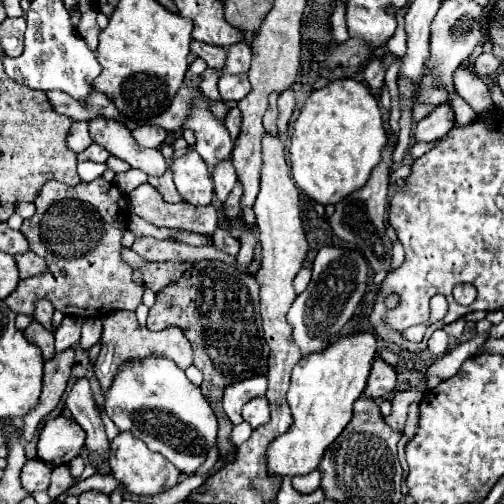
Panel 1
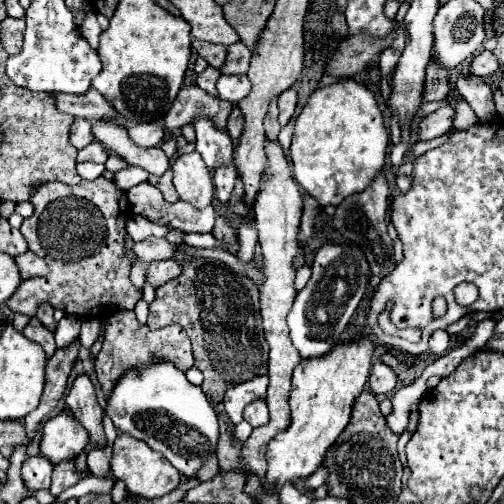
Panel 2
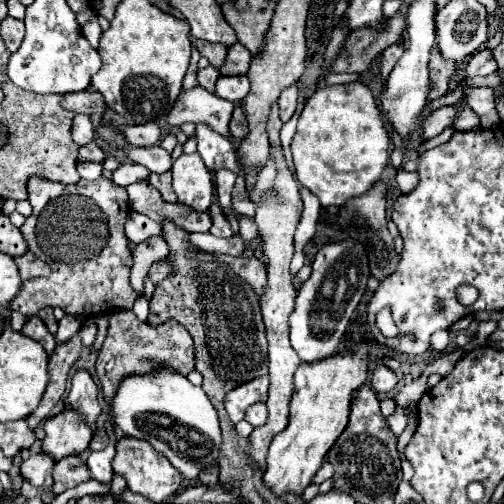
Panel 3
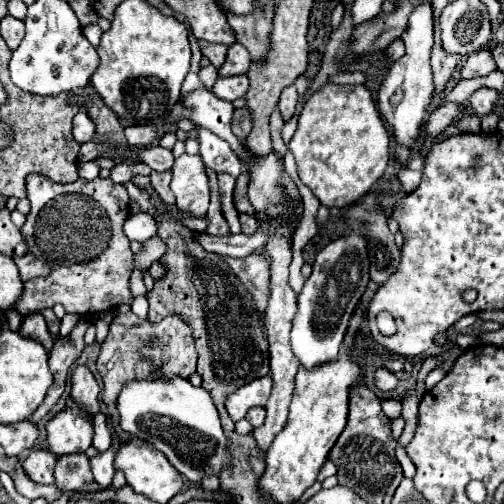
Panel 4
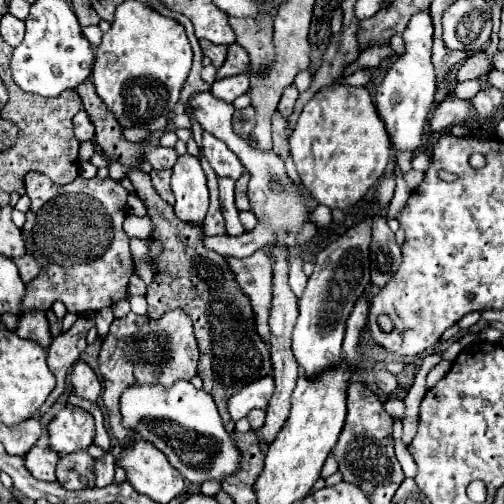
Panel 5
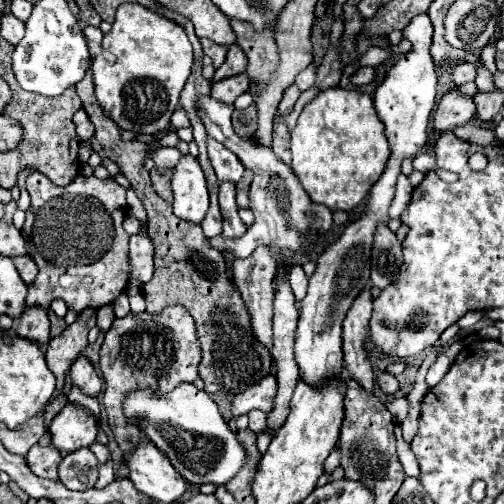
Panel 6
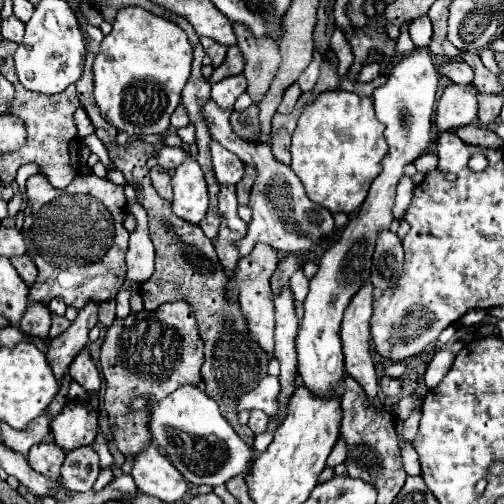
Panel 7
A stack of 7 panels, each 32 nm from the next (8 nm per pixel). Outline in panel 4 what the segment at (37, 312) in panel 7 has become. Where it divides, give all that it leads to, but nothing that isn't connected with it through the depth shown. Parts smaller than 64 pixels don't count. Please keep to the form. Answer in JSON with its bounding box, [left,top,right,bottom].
[18,312,54,350]

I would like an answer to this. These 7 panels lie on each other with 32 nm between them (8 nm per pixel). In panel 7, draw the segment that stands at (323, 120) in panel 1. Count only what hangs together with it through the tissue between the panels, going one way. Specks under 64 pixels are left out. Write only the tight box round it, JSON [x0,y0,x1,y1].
[292,90,388,214]

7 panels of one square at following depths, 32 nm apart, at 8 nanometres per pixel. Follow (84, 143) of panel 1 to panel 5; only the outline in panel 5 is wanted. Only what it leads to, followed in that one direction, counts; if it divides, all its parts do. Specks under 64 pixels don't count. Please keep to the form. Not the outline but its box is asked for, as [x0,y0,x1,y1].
[74,110,94,142]

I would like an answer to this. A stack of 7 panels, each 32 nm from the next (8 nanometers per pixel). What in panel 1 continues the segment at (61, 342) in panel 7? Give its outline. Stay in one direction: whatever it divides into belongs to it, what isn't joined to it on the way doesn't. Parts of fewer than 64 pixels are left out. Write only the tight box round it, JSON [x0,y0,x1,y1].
[22,348,76,442]

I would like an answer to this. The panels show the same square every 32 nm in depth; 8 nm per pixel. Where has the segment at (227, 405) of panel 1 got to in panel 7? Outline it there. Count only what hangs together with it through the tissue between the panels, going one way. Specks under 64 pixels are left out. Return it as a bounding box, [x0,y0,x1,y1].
[238,376,280,416]

